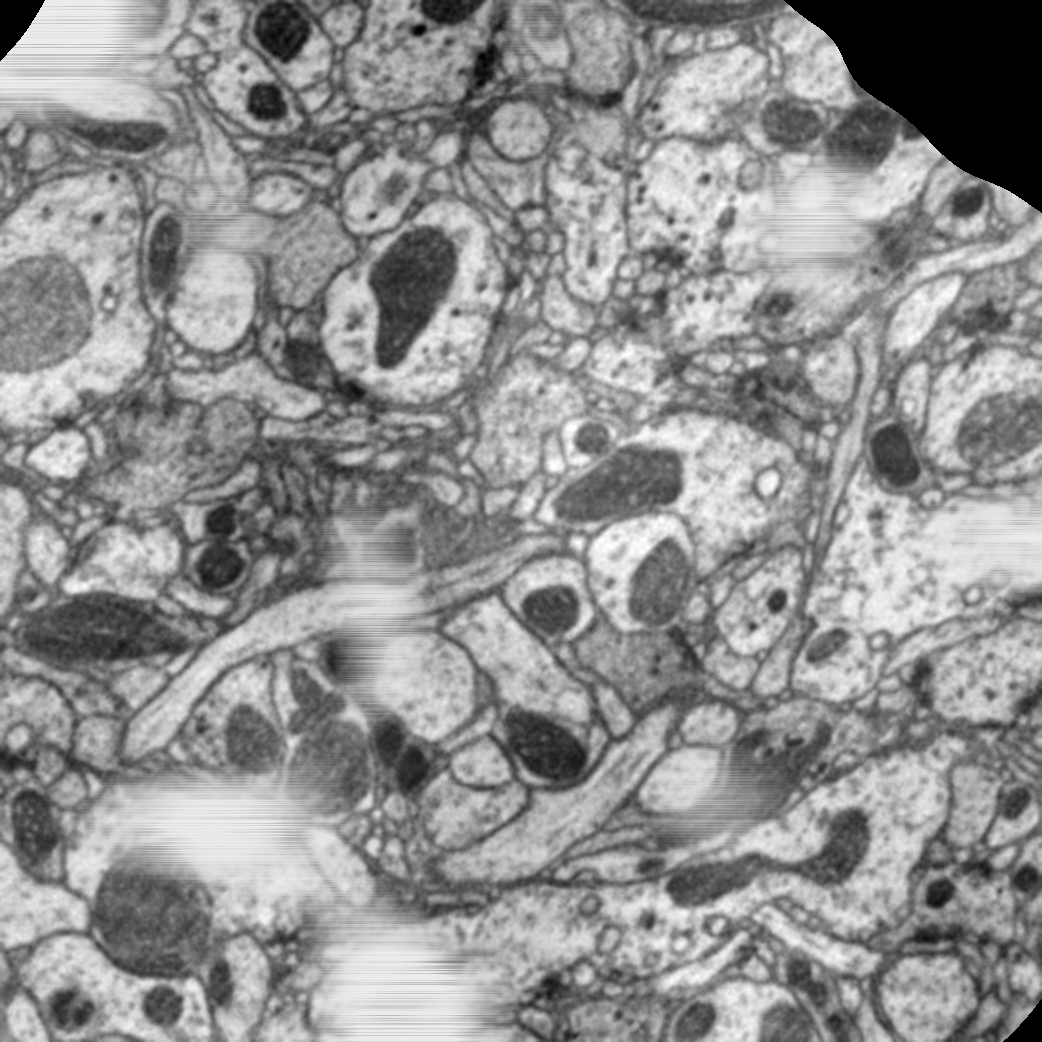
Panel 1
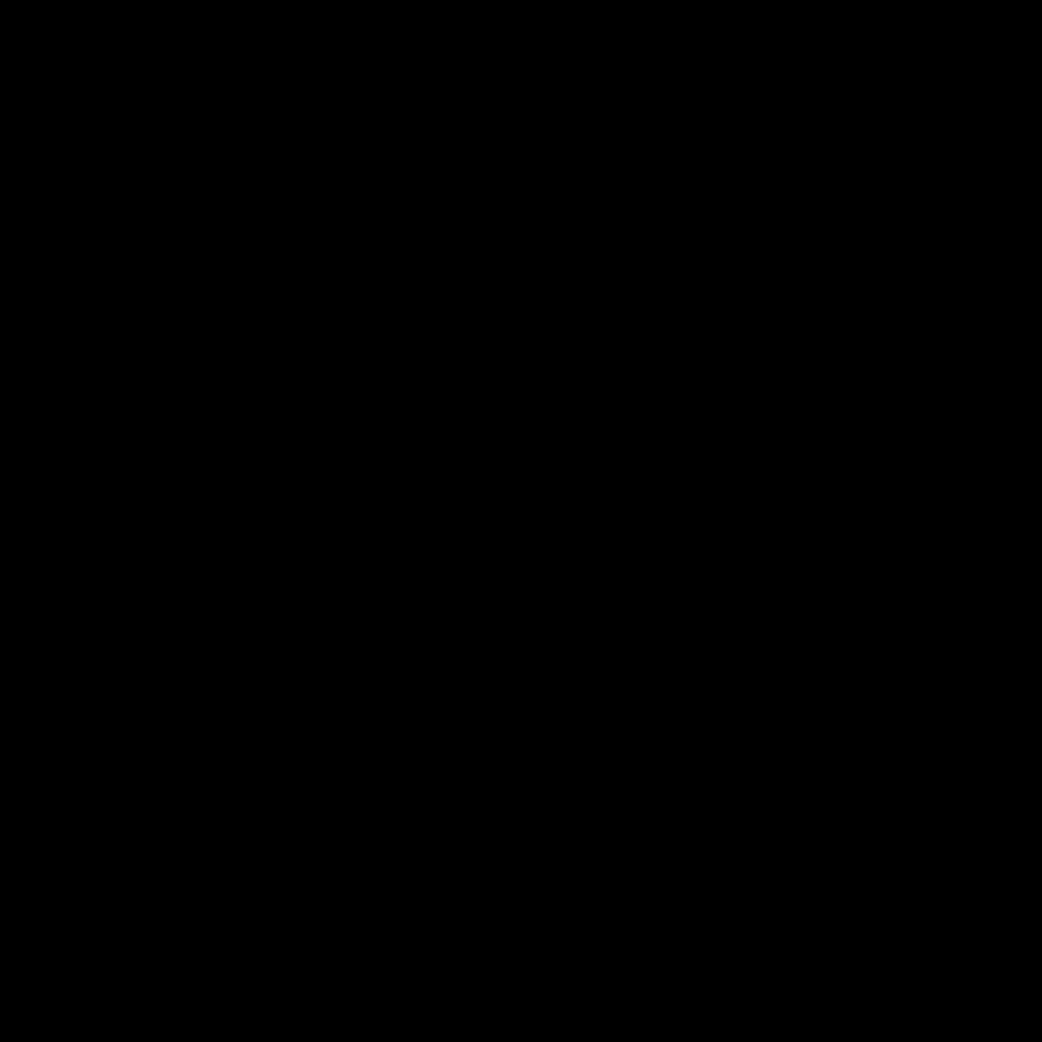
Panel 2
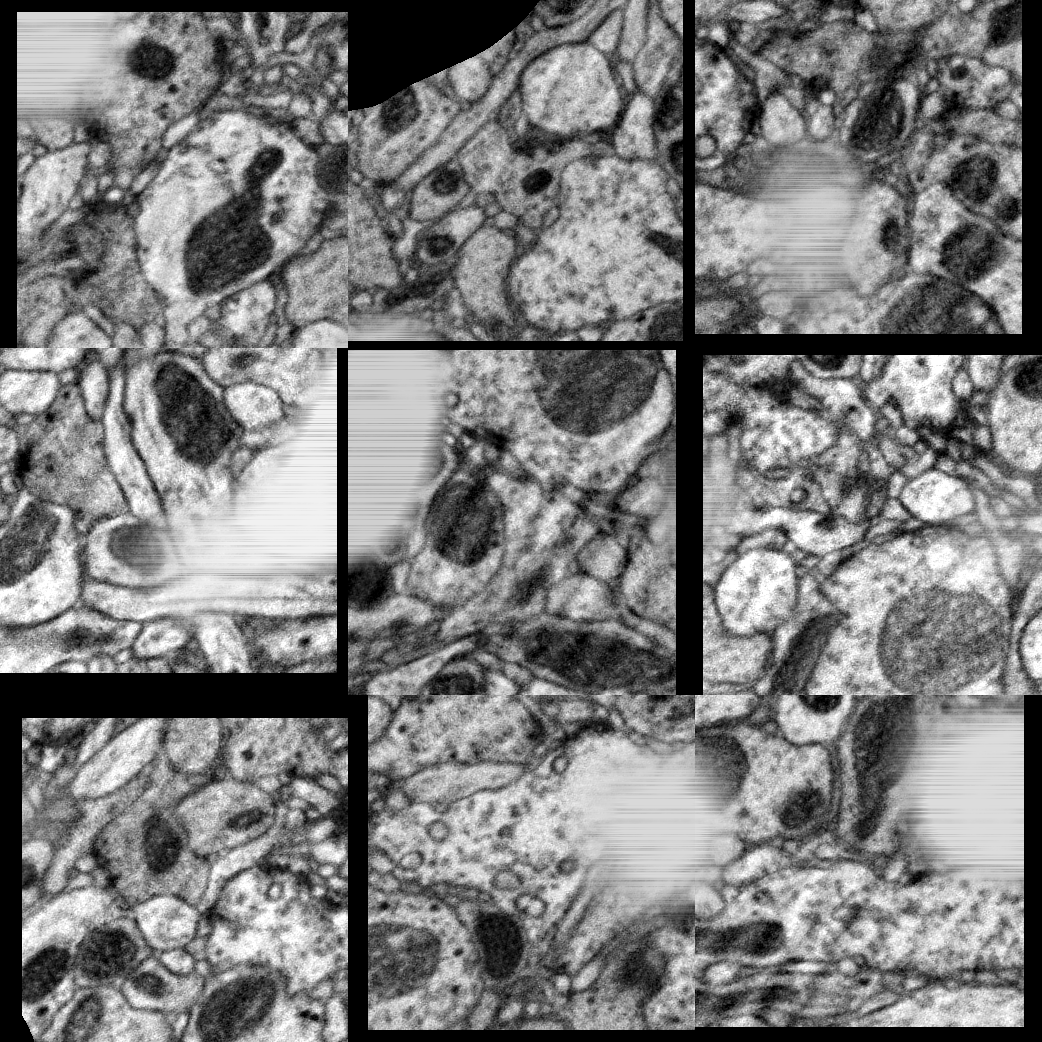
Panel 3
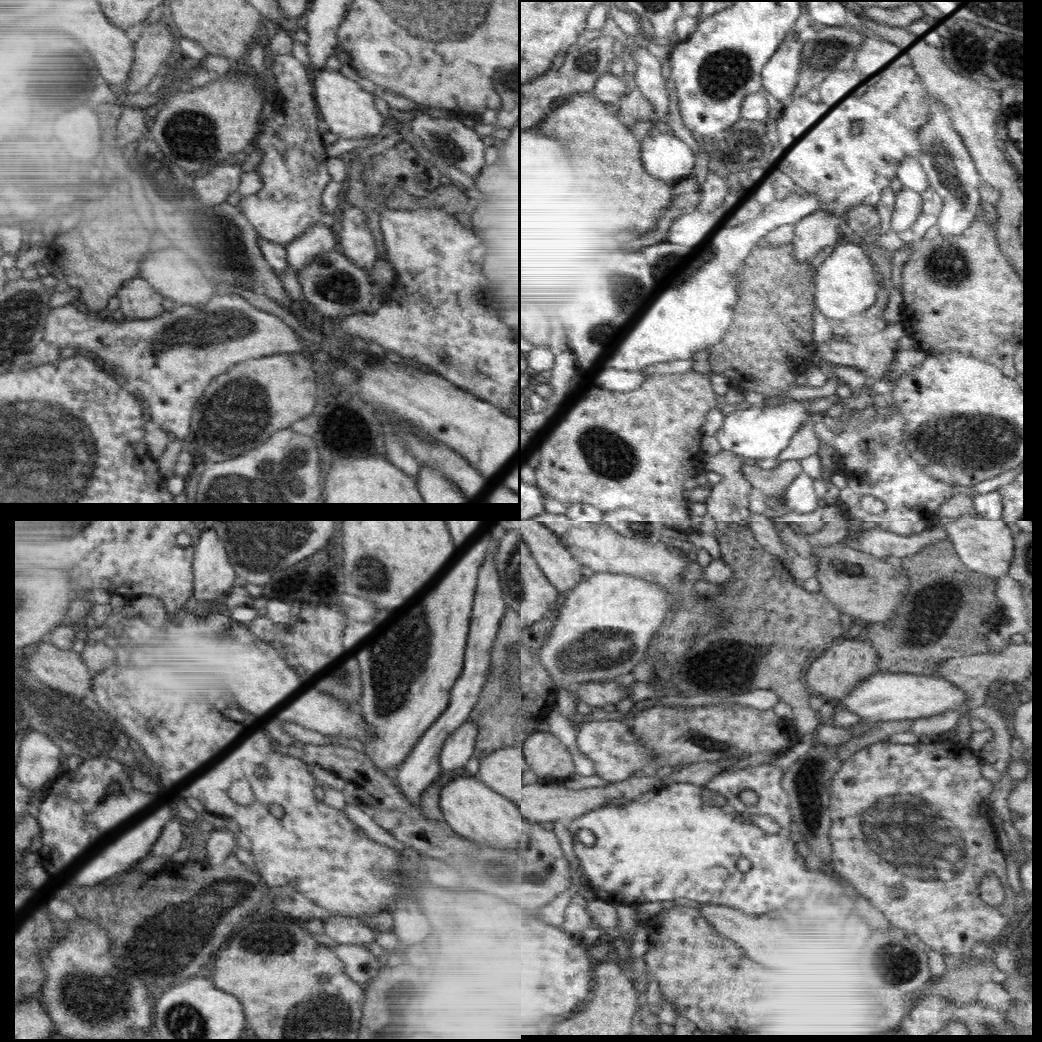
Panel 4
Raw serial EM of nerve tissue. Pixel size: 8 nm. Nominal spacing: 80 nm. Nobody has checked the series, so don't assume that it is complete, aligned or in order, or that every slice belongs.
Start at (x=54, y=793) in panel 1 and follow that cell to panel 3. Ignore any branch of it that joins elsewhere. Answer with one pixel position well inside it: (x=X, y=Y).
(x=644, y=500)

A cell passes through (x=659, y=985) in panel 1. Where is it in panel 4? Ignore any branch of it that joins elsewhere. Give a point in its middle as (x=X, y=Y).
(x=343, y=930)

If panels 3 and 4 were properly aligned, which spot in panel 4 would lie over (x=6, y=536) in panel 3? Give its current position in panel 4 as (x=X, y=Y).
(x=596, y=671)

